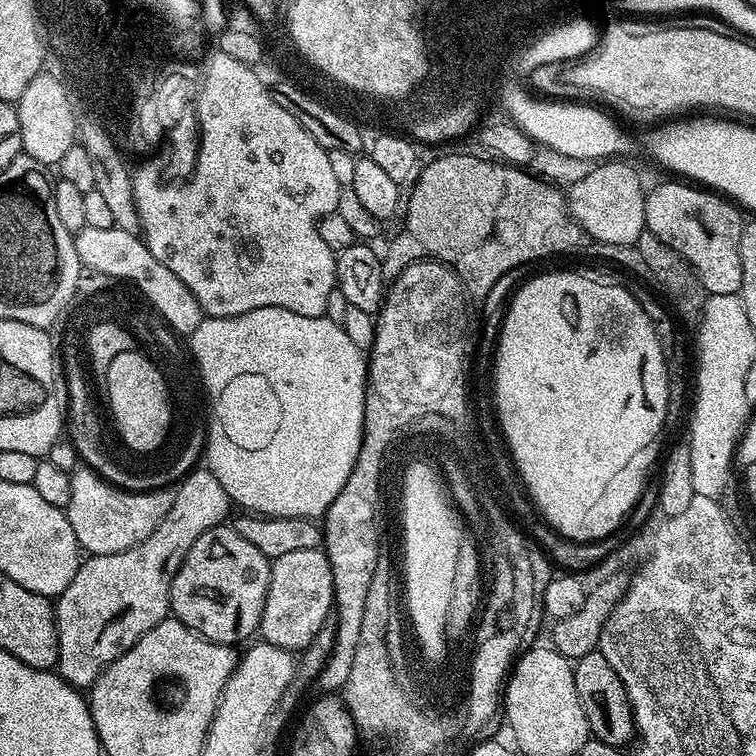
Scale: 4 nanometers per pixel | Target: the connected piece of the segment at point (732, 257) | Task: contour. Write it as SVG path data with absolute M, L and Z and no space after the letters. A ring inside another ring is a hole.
M680 182L682 184L660 184L657 188L649 187L644 197L644 222L646 228L658 236L666 244L666 246L672 247L685 259L694 271L696 276L702 282L705 293L708 296L735 296L739 293L740 287L742 286L742 254L740 253L740 239L742 238L742 230L744 229L746 220L745 217L740 217L741 209L737 207L731 199L725 198L723 195L717 194L712 190L701 190L699 187L693 186L688 182Z

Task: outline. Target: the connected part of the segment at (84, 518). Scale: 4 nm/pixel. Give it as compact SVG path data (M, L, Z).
M77 466L70 473L70 502L66 509L68 523L74 530L79 547L93 556L118 554L138 546L166 518L166 510L172 505L173 489L168 486L149 491L127 491L115 484L108 483L99 473L88 466Z

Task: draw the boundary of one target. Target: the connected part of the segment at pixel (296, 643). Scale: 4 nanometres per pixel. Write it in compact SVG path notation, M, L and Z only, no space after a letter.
M293 550L271 561L272 573L266 602L262 610L258 636L263 643L273 644L296 654L324 628L333 611L331 564L324 550Z

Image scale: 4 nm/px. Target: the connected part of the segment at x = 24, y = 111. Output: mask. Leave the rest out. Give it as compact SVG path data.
M42 70L34 78L30 78L30 86L22 90L15 105L18 122L22 130L23 151L45 166L59 165L62 154L77 143L77 113L72 113L69 89L59 75L51 76L48 70Z

